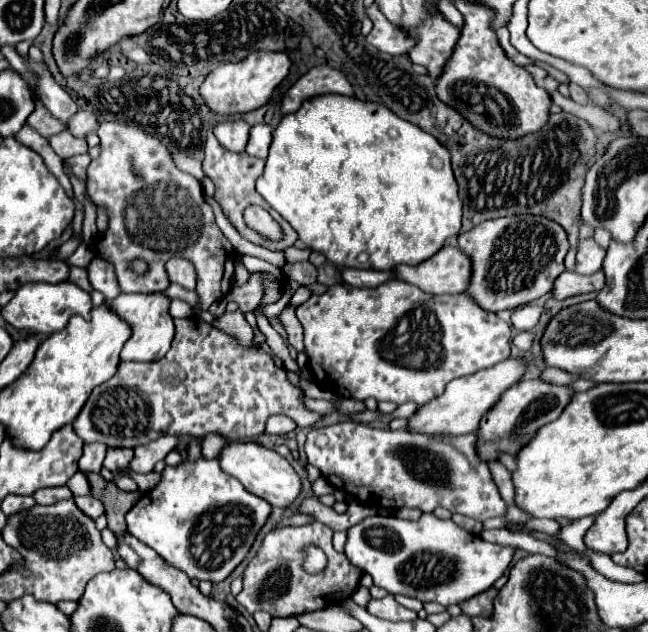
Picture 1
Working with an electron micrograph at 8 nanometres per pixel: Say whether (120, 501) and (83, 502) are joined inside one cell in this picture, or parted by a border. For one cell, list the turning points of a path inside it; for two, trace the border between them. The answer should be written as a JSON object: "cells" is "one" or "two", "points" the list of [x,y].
{"cells":"two","points":[[91,495],[95,496],[96,498],[99,498],[104,503],[105,514]]}

